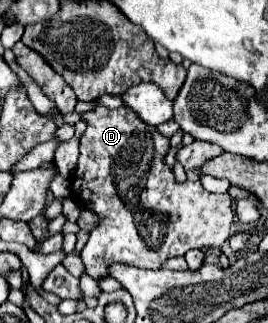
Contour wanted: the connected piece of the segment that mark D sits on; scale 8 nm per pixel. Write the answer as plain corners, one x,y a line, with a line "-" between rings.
97,105
83,119
89,127
81,137
81,155
71,177
71,189
75,201
79,199
85,209
101,217
99,227
91,231
81,251
83,265
93,279
107,277
113,261
161,269
167,259
181,257
189,249
219,247
229,239
231,197
209,193
191,181
177,185
173,171
163,165
169,139
157,127
143,123
127,107
107,109

